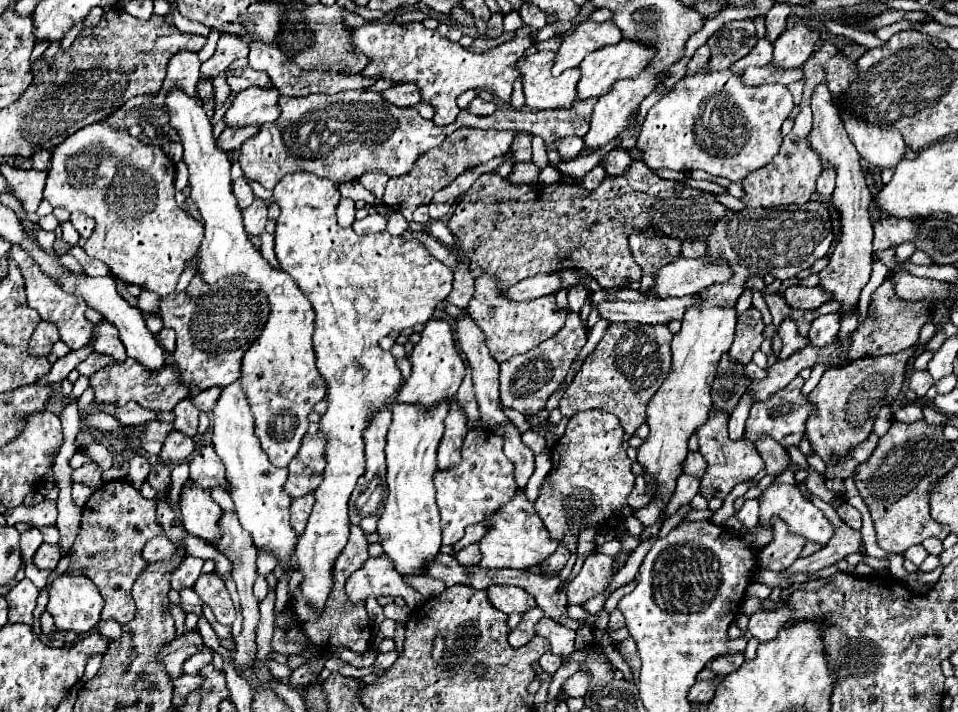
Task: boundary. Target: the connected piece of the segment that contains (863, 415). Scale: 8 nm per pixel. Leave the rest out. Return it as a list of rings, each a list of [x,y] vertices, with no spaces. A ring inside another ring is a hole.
[[[904,349],[894,355],[882,357],[862,357],[842,369],[826,369],[816,389],[808,395],[814,405],[808,421],[806,433],[808,441],[824,463],[832,463],[846,455],[850,447],[856,447],[872,433],[872,423],[884,405],[892,405],[902,389],[906,377],[906,363],[916,349]]]

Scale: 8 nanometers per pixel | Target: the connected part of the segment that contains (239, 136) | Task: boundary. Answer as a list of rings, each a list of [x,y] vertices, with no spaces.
[[[228,125],[222,131],[222,135],[216,139],[216,143],[222,151],[236,151],[242,147],[242,143],[246,139],[254,137],[258,133],[258,129],[260,129],[260,125],[246,125],[246,127],[230,127]]]

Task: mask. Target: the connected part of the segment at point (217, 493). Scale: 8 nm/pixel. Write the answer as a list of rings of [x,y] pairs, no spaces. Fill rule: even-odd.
[[[222,488],[211,489],[211,497],[223,511],[235,511],[235,506],[230,494]]]

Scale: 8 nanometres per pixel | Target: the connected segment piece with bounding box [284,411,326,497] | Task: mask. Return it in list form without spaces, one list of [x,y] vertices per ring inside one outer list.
[[[312,411],[308,415],[310,427],[302,441],[302,451],[292,459],[288,465],[288,481],[286,481],[286,493],[290,497],[302,497],[306,493],[312,493],[322,483],[322,471],[326,467],[326,437],[320,433],[320,415]]]

